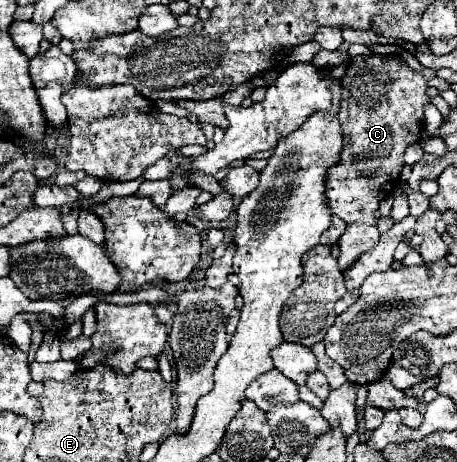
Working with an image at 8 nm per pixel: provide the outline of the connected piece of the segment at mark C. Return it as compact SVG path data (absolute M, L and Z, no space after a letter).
M370 54L354 56L340 80L342 102L338 120L344 144L340 162L328 168L324 182L324 196L332 216L346 222L346 230L338 240L340 272L346 272L362 254L378 244L376 210L380 200L384 200L400 180L406 148L422 138L424 106L430 104L426 90L432 78L436 78L436 70L412 70L400 54Z

